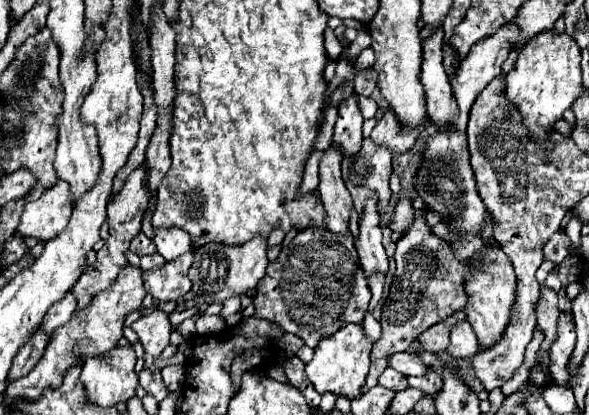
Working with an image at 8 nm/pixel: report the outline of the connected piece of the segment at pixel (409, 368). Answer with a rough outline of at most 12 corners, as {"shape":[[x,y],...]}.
{"shape":[[416,353],[392,355],[388,365],[410,377],[430,369]]}

